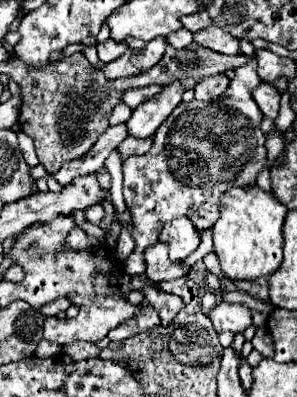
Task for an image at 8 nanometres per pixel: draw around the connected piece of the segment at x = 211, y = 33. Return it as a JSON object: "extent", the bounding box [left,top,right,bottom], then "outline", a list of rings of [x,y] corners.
{"extent":[193,26,241,54],"outline":[[[209,26],[201,32],[195,32],[193,40],[205,48],[213,48],[223,54],[239,54],[241,52],[239,40],[235,36],[229,36],[225,30],[217,28],[217,26]]]}

